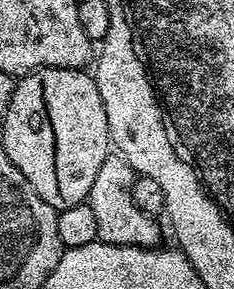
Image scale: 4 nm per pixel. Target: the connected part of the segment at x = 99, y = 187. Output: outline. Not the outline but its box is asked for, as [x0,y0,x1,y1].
[86,152,161,249]

